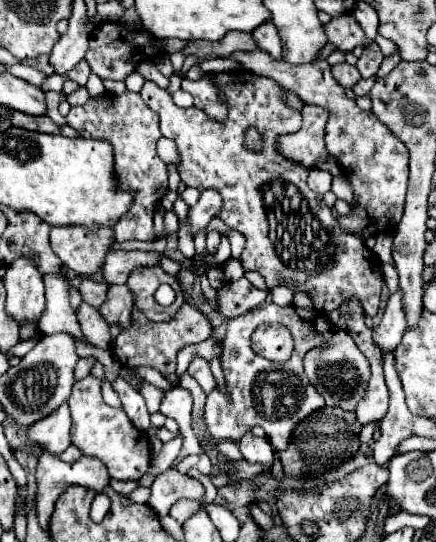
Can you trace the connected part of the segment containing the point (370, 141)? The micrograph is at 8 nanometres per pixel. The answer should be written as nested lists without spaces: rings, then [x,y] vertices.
[[[234,51],[228,55],[228,59],[238,61],[244,69],[264,75],[280,83],[282,87],[294,87],[298,91],[300,99],[310,105],[326,107],[330,117],[326,123],[326,149],[330,155],[334,155],[340,165],[344,167],[344,175],[350,179],[352,189],[358,197],[358,205],[352,207],[352,213],[346,217],[340,217],[338,221],[346,231],[368,239],[372,235],[382,233],[382,229],[394,231],[398,219],[402,219],[404,211],[404,197],[406,197],[406,185],[408,185],[408,151],[406,145],[392,135],[392,131],[378,121],[378,117],[372,111],[362,111],[356,101],[352,101],[344,87],[338,87],[334,83],[334,77],[330,73],[330,65],[326,61],[308,63],[302,67],[294,67],[286,61],[274,63],[270,55],[262,51]]]

